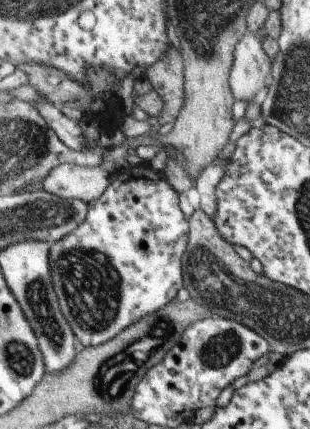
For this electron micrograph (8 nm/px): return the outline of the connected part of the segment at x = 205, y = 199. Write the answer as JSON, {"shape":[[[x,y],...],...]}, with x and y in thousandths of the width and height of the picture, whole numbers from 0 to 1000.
{"shape":[[[719,378],[716,382],[671,385],[668,392],[652,401],[652,408],[635,417],[629,438],[642,450],[642,480],[671,497],[671,503],[690,508],[697,494],[703,494],[703,459],[697,457],[697,443],[703,429],[723,406],[729,406],[729,392],[735,378]]]}

